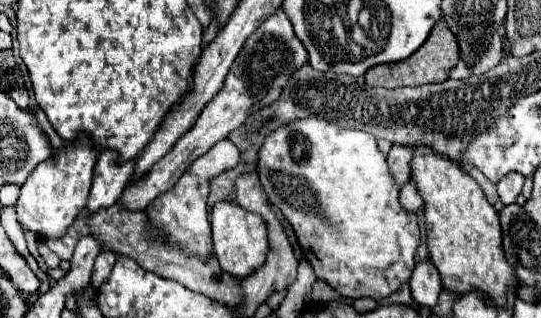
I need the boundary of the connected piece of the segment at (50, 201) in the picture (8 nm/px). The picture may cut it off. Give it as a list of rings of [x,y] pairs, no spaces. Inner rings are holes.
[[[76,140],[76,144],[66,144],[56,150],[52,160],[36,166],[36,172],[28,176],[20,188],[16,202],[16,214],[22,228],[30,230],[38,240],[56,240],[66,234],[76,216],[86,208],[86,200],[92,186],[92,172],[96,164],[96,148],[88,140]]]

